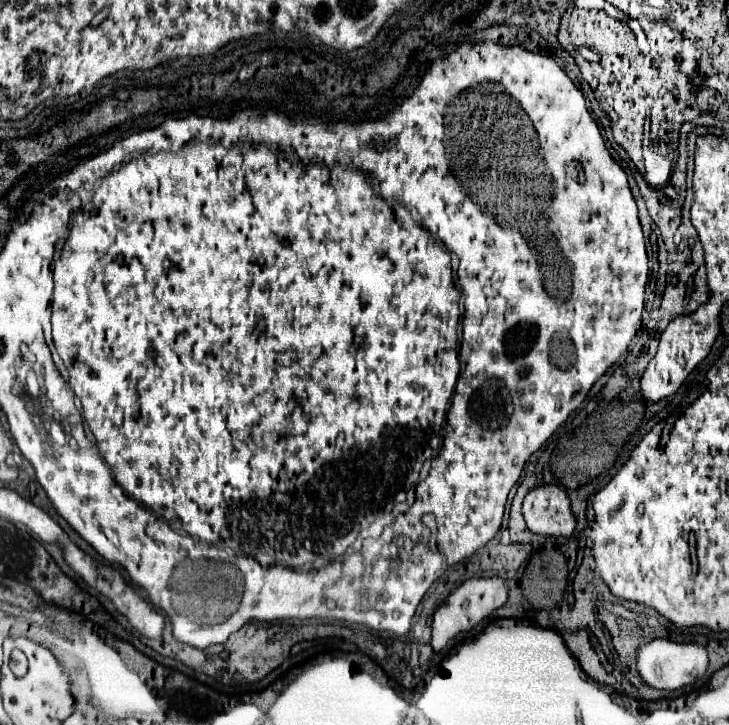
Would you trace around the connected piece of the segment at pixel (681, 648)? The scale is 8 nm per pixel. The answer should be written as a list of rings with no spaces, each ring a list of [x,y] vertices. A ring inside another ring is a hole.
[[[652,640],[650,644],[638,650],[638,672],[642,680],[648,686],[660,688],[660,690],[676,690],[676,688],[696,682],[698,678],[704,676],[704,672],[708,670],[708,664],[710,664],[708,650],[696,642],[678,644],[670,640]]]

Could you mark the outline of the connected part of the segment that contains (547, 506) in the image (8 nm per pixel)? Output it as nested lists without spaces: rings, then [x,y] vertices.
[[[546,484],[530,490],[522,502],[522,516],[530,532],[552,538],[572,538],[576,518],[566,506],[566,494],[558,484]]]

